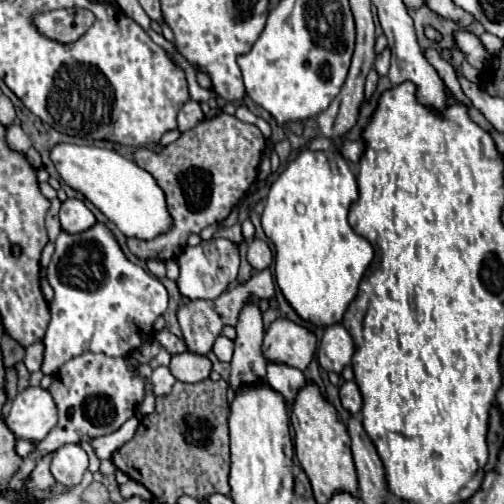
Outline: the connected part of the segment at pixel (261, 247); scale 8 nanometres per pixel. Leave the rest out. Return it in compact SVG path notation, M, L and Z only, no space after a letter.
M254 239L250 245L248 245L248 263L256 269L256 271L262 271L266 267L272 265L272 251L268 247L266 241L262 239Z

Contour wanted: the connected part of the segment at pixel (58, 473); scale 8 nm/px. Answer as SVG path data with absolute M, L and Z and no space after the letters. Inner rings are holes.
M64 445L56 451L50 471L60 485L78 485L88 469L88 455L80 445Z

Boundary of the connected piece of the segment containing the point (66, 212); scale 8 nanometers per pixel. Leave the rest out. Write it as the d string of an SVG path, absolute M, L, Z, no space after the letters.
M66 199L60 209L60 223L62 229L68 233L80 233L96 223L94 213L86 207L84 201L80 199Z

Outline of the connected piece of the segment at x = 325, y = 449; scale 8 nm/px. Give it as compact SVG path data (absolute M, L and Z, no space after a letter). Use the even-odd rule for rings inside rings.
M306 383L302 389L298 389L296 399L292 401L290 407L290 421L294 427L294 447L296 447L296 457L310 477L314 497L318 503L328 501L332 493L344 489L352 495L358 493L358 479L356 479L356 469L352 461L352 451L350 451L350 435L346 431L346 425L338 419L338 413L334 405L324 399L320 393L318 385Z

